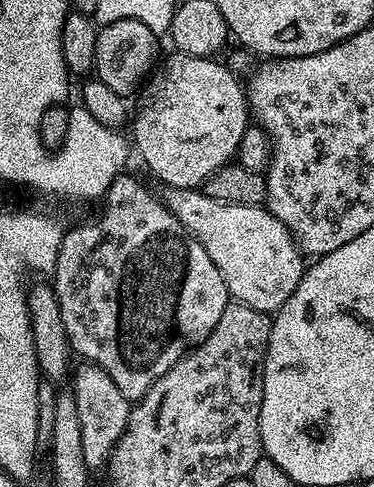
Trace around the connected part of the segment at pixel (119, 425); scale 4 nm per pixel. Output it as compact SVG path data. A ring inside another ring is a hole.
M81 362L72 369L71 389L75 398L76 409L79 412L80 437L83 440L83 457L90 470L108 461L113 453L113 447L119 442L123 430L129 425L129 409L131 401L125 397L123 390L115 386L111 374L97 364Z

